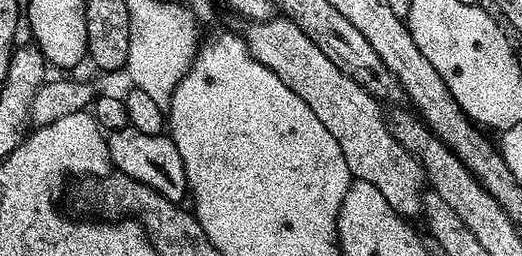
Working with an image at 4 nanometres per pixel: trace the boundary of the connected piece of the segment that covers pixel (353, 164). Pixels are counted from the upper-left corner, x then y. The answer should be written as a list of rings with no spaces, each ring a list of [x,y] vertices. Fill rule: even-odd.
[[[273,17],[267,21],[249,22],[247,26],[246,38],[252,56],[262,61],[262,65],[266,65],[270,73],[277,75],[282,85],[298,93],[298,97],[302,97],[302,101],[306,101],[306,105],[314,109],[314,117],[318,117],[318,121],[322,121],[322,125],[330,129],[330,137],[338,141],[353,179],[370,181],[370,185],[374,185],[374,189],[382,193],[382,199],[390,209],[396,211],[397,216],[419,216],[426,190],[424,170],[420,162],[392,136],[389,120],[380,112],[381,104],[378,100],[366,93],[366,89],[359,87],[353,79],[346,77],[346,73],[342,73],[342,69],[338,69],[338,65],[334,65],[334,61],[330,61],[330,57],[326,57],[326,53],[322,53],[322,49],[318,49],[318,45],[314,45],[314,41],[310,41],[310,37],[306,37],[306,33],[302,33],[302,29],[294,25],[294,21]]]

